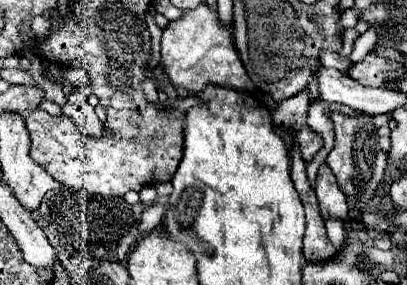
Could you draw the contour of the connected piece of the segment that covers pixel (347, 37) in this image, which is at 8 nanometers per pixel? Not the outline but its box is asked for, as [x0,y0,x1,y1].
[339,28,360,57]

